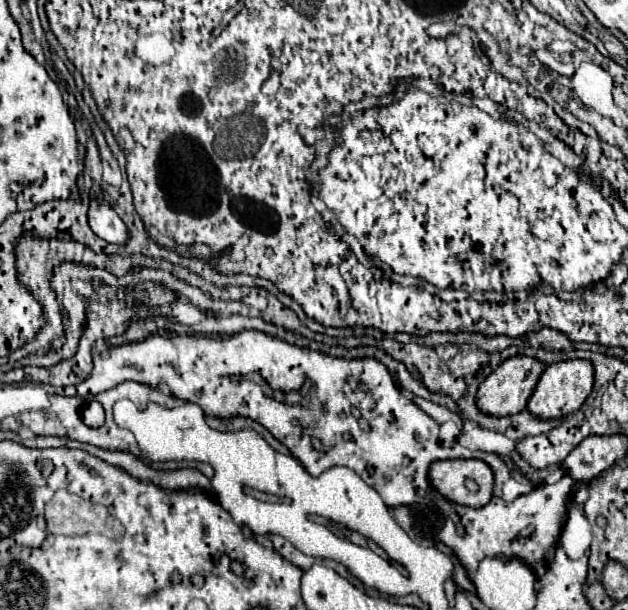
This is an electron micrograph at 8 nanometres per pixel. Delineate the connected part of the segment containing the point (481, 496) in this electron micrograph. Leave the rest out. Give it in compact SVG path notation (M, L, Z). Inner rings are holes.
M441 460L429 468L429 480L447 500L481 508L493 498L493 470L483 460ZM465 480L479 484L477 492L469 492Z

